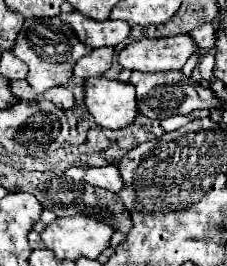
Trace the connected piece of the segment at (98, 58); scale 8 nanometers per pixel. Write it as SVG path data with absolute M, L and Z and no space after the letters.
M99 47L93 49L89 55L81 57L75 63L75 77L79 79L89 79L89 77L101 77L109 67L111 67L111 59L113 59L113 47Z

